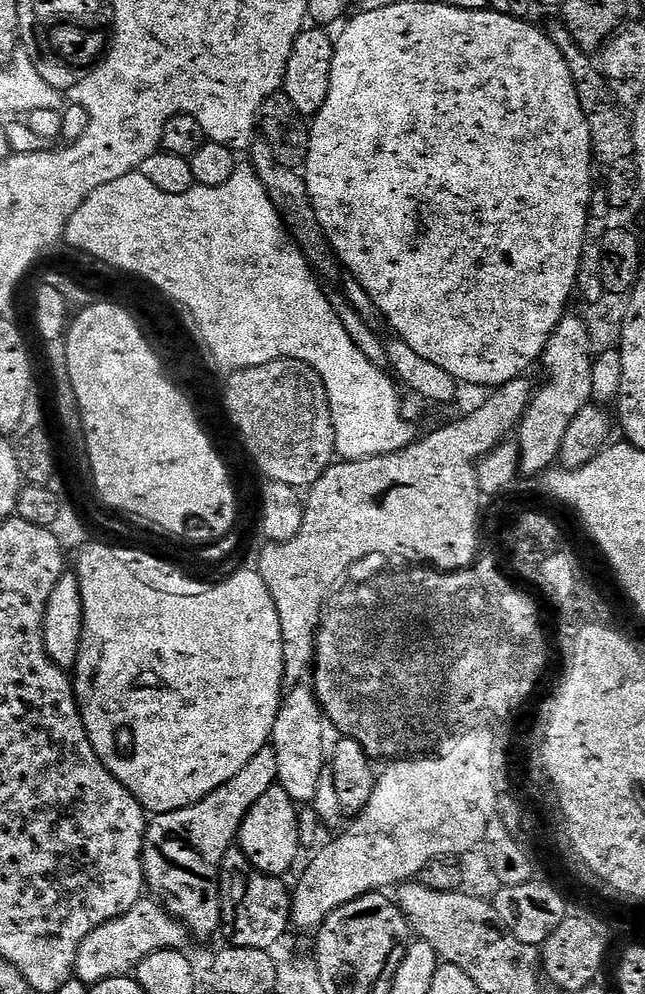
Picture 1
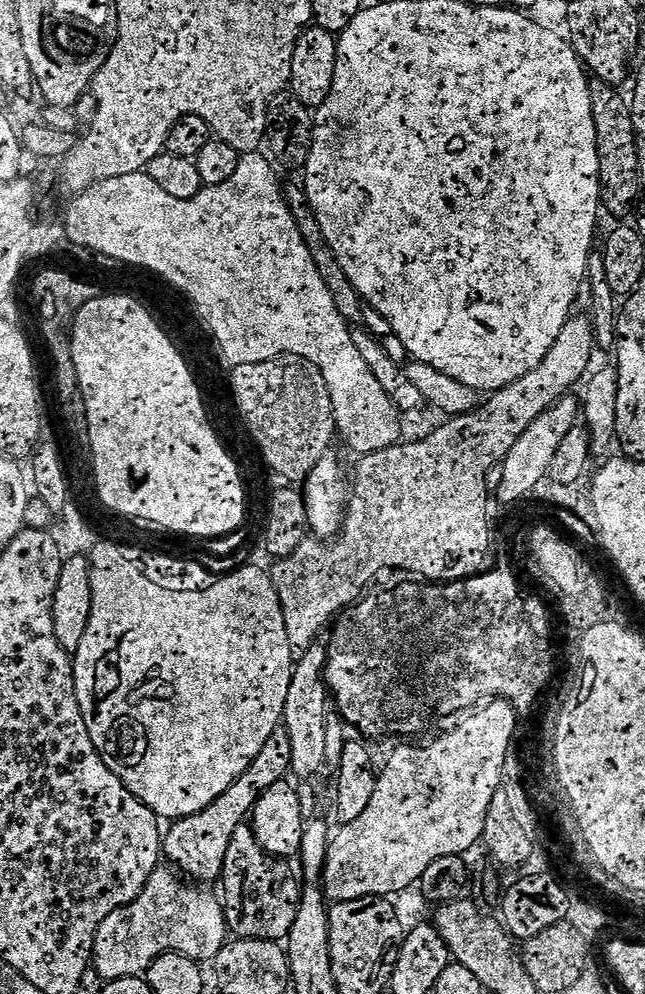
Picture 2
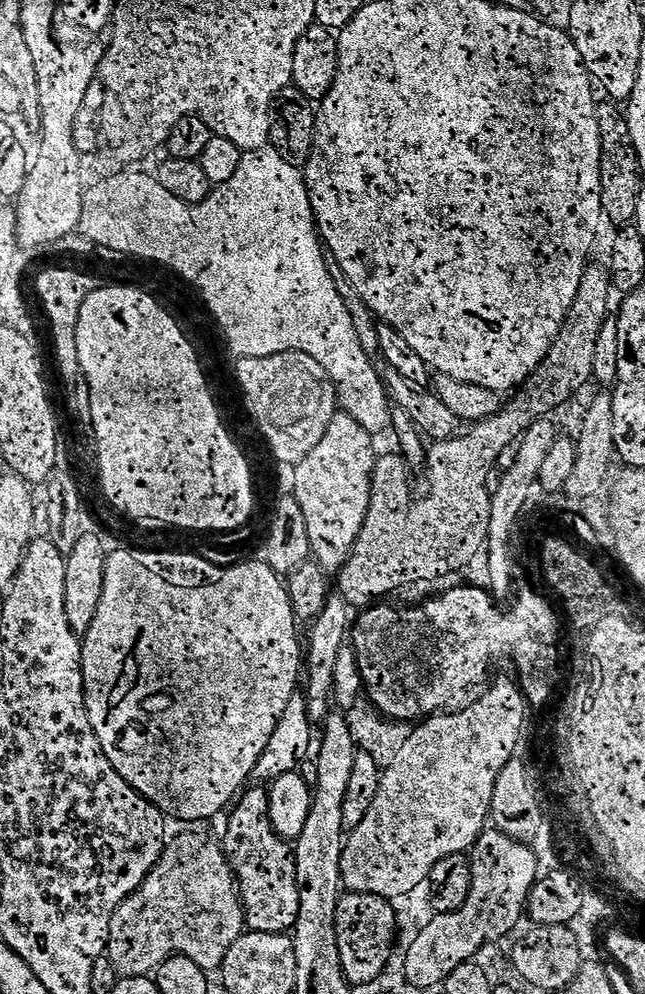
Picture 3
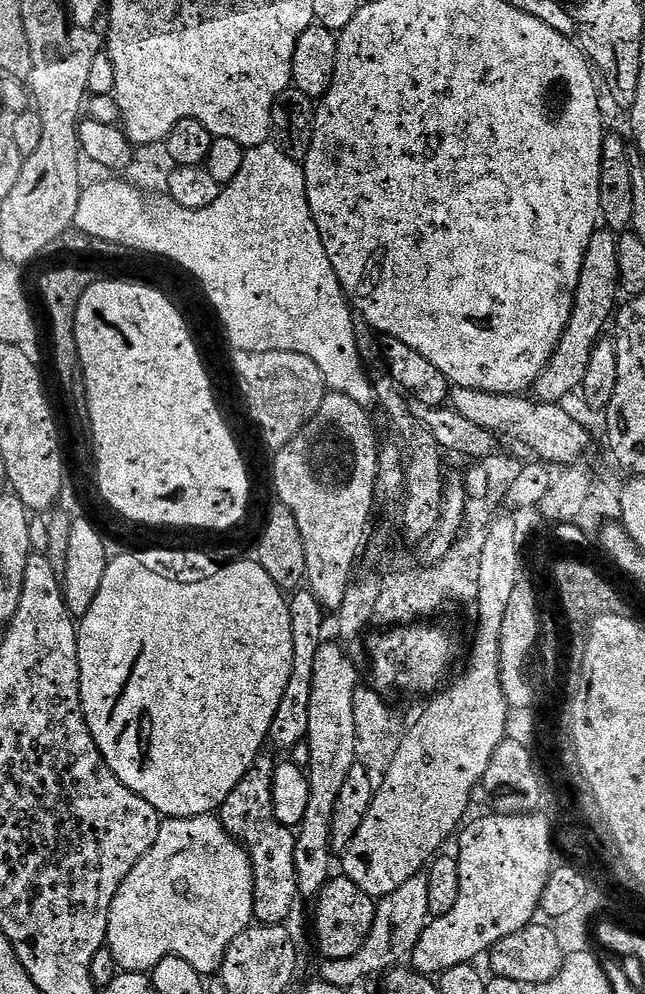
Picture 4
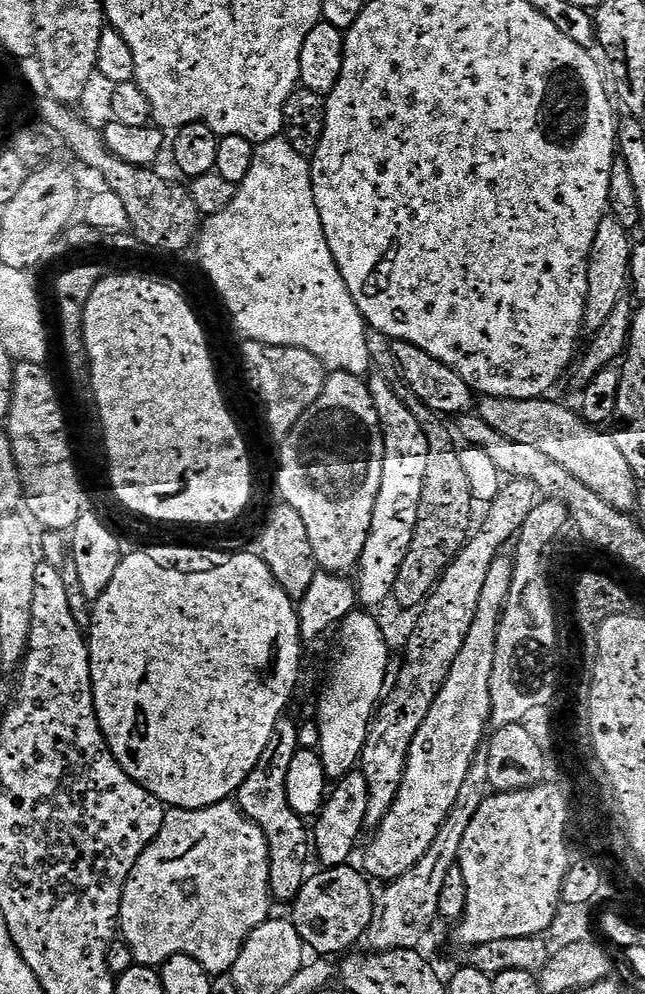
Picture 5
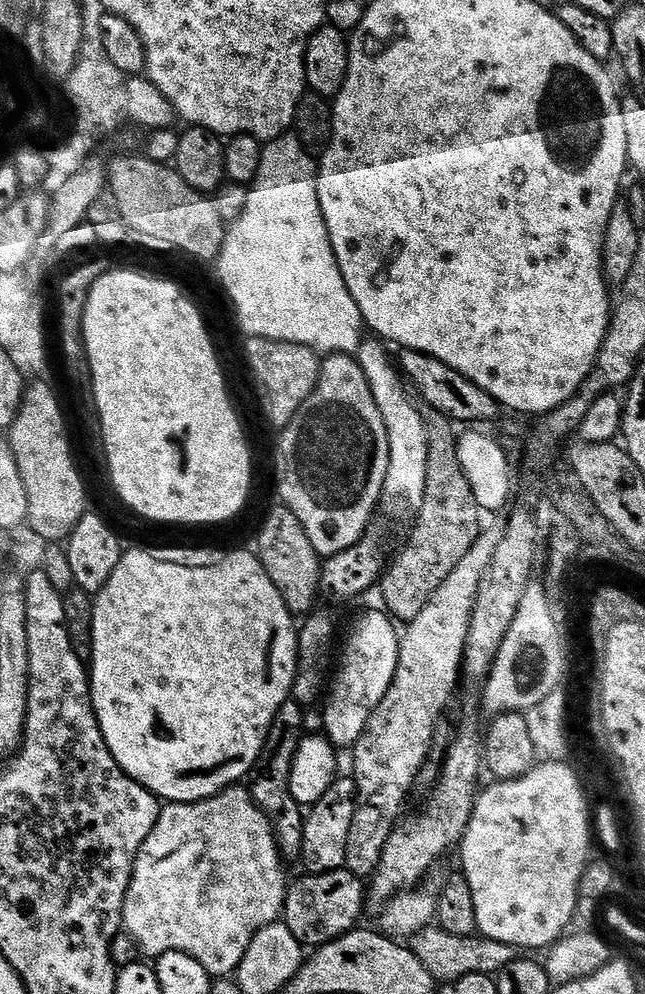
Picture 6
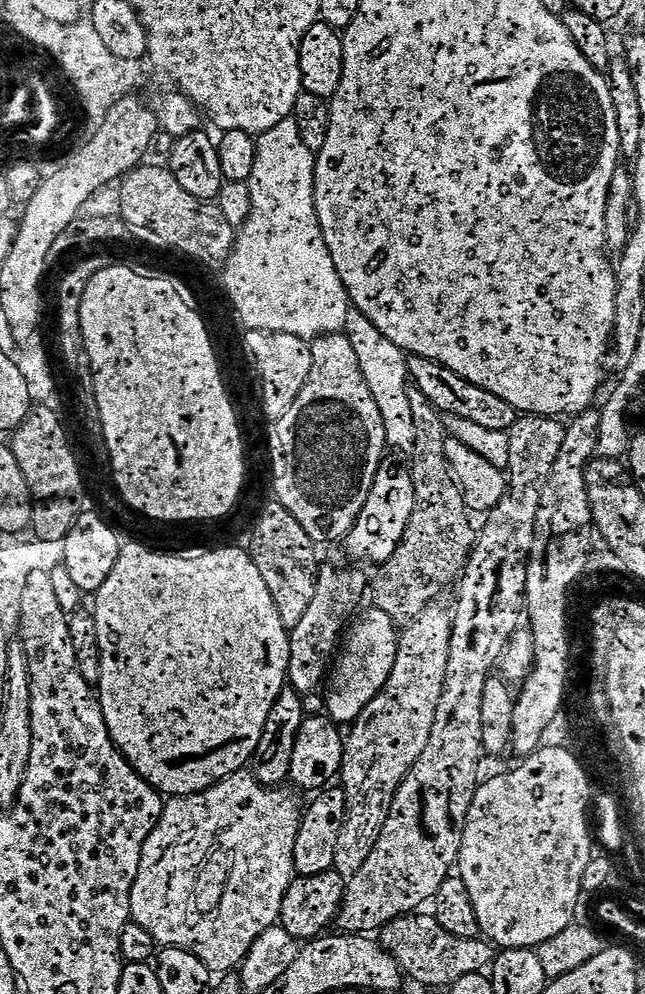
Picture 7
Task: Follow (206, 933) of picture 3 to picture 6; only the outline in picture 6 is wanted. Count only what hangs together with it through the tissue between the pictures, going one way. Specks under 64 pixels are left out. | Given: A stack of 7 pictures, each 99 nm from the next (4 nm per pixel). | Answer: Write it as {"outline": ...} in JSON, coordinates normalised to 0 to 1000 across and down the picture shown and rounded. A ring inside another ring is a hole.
{"outline":[[[361,791],[349,793],[335,801],[322,805],[309,805],[304,809],[268,809],[256,808],[248,814],[248,822],[233,835],[226,847],[211,860],[211,866],[205,868],[205,886],[198,892],[198,898],[192,904],[192,924],[189,927],[191,937],[200,938],[211,945],[211,950],[229,961],[229,964],[240,964],[253,958],[287,958],[295,960],[304,967],[321,976],[330,984],[353,984],[364,979],[367,972],[375,968],[378,957],[391,947],[391,942],[402,934],[414,930],[426,930],[436,925],[440,911],[440,898],[443,896],[443,884],[440,885],[440,873],[434,870],[437,858],[428,847],[428,838],[422,836],[422,828],[416,822],[403,816],[403,813],[391,805],[391,798],[378,791]],[[397,909],[397,922],[384,922],[384,916]]]}

